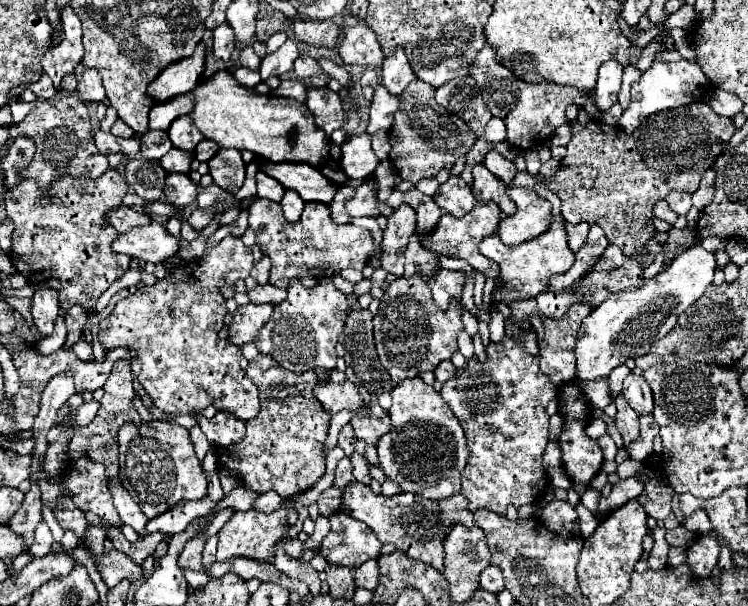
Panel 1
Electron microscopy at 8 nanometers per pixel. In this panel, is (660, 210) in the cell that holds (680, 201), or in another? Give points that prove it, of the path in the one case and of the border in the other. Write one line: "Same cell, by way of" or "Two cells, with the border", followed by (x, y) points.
Two cells, with the border (666, 199), (667, 205), (670, 205), (670, 208), (679, 216)

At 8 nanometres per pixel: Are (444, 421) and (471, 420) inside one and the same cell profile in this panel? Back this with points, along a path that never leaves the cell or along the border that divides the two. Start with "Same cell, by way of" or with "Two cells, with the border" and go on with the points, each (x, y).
Two cells, with the border (440, 393), (452, 409), (454, 416), (460, 421), (469, 448), (468, 463), (461, 475), (460, 493)

